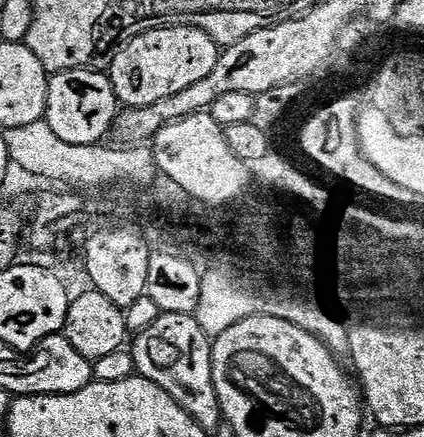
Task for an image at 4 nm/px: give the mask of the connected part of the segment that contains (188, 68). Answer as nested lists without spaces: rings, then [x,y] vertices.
[[[180,22],[175,26],[151,28],[149,32],[134,37],[116,54],[110,68],[116,99],[129,109],[145,108],[154,102],[162,102],[162,98],[170,98],[172,94],[186,90],[186,86],[202,82],[202,78],[214,70],[221,51],[221,45],[212,37],[211,31],[200,26]]]

